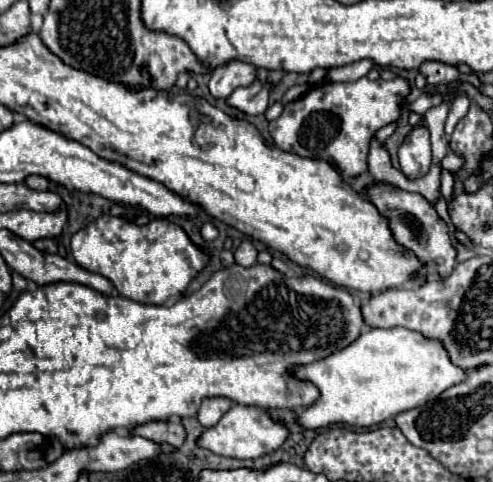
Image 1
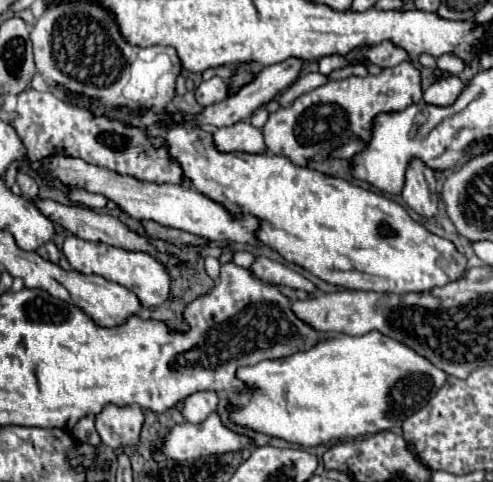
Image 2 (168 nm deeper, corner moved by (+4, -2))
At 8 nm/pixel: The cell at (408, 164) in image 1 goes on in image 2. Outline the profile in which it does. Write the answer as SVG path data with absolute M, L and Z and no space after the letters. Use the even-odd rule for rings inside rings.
M413 158L407 166L401 196L405 204L411 206L417 214L425 218L437 214L437 208L439 208L437 182L435 182L433 170L419 158Z

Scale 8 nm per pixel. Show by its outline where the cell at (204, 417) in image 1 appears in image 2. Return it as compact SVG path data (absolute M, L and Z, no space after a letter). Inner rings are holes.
M195 392L183 402L183 416L191 424L201 424L211 412L217 410L219 398L215 392Z

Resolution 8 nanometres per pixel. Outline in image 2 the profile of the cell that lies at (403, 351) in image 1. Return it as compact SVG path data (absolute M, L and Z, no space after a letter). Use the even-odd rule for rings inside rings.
M373 330L363 336L329 336L329 340L323 340L309 352L297 352L297 356L289 356L285 360L263 360L255 366L239 368L237 378L249 384L253 392L249 398L251 402L243 404L243 408L239 408L239 404L231 406L233 422L293 444L317 446L331 440L355 438L401 426L407 416L417 412L421 404L427 404L427 400L435 396L435 392L445 384L447 374L425 356L413 352L407 344Z

